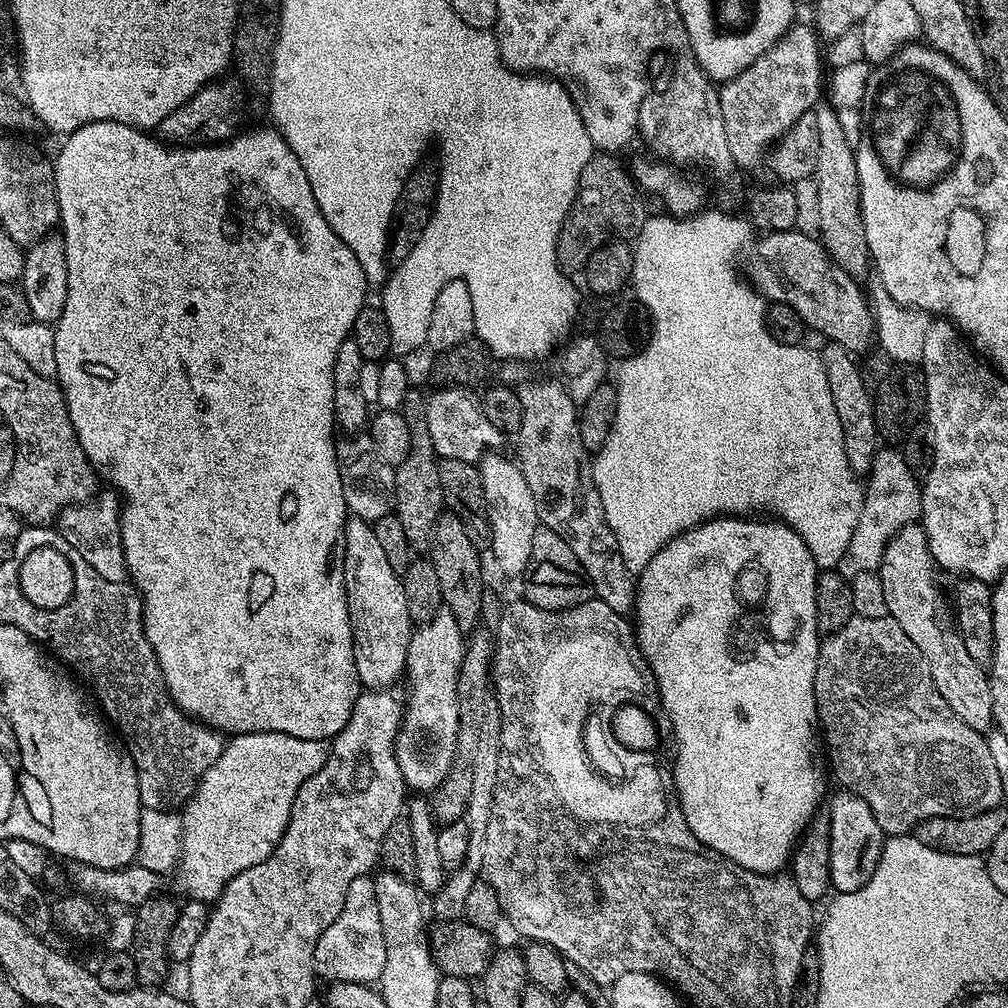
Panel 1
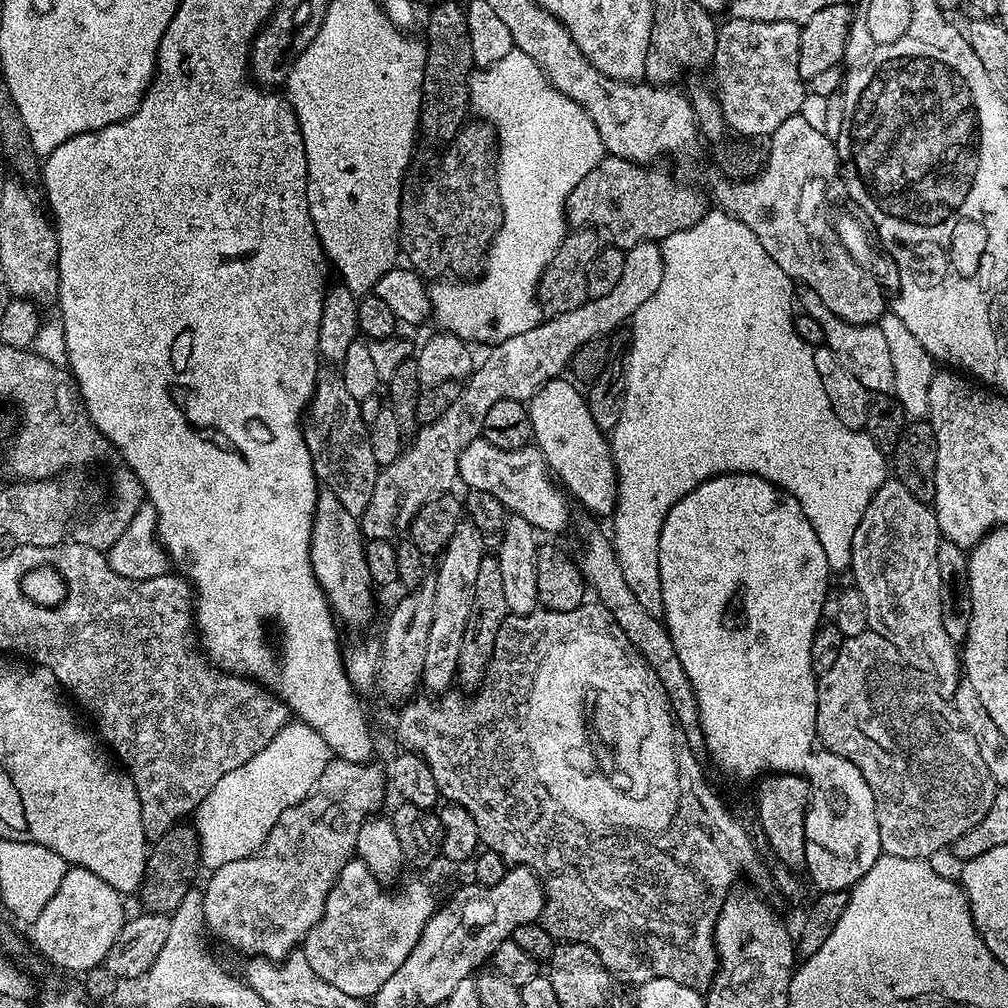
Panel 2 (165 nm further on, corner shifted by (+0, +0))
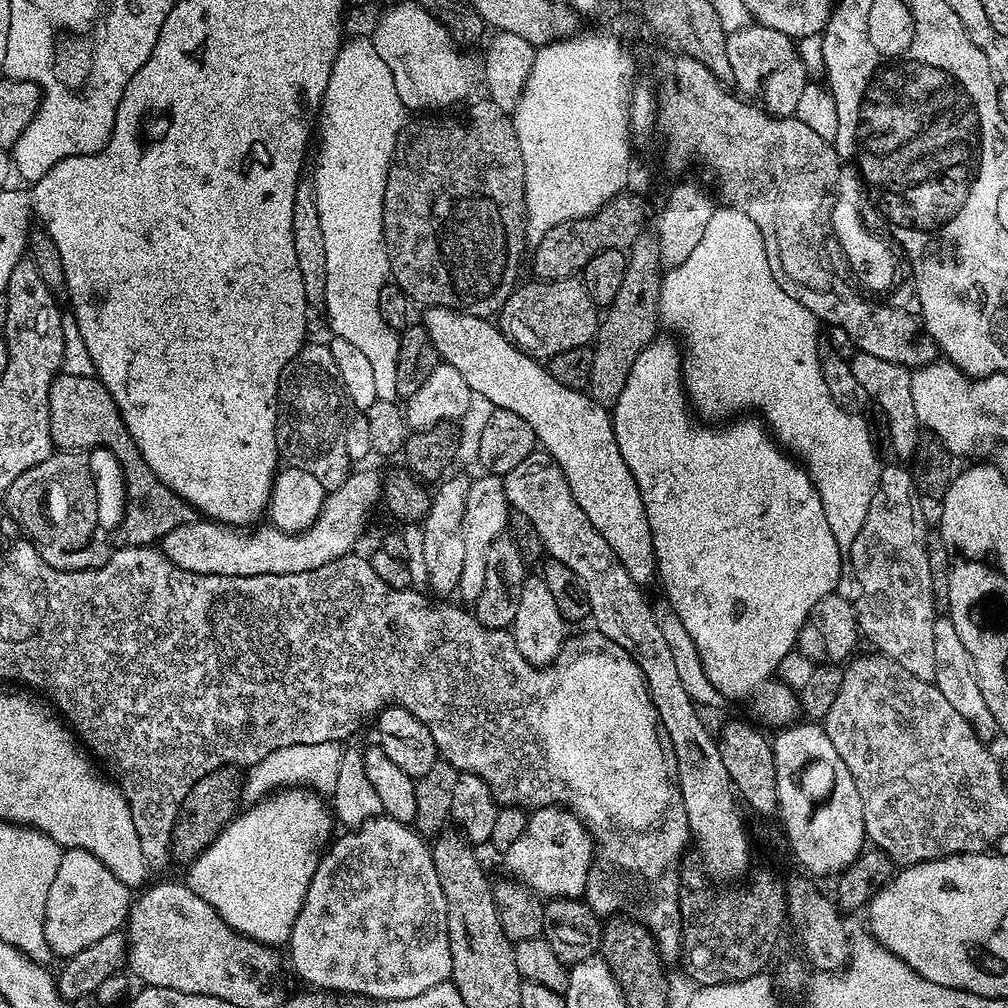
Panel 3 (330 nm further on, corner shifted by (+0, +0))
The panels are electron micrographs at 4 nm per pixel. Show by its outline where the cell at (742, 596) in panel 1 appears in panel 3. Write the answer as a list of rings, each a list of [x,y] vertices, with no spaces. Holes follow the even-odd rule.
[[[657,338],[645,346],[642,354],[638,354],[626,378],[626,386],[622,386],[622,394],[618,394],[618,402],[610,409],[614,438],[618,438],[618,450],[622,450],[622,458],[626,458],[626,466],[630,466],[630,474],[634,474],[634,482],[638,482],[638,490],[642,494],[642,502],[646,510],[646,518],[650,522],[650,534],[658,561],[658,580],[659,583],[664,583],[664,592],[668,595],[665,596],[666,602],[676,611],[678,618],[682,618],[682,626],[686,626],[686,634],[694,638],[694,646],[702,658],[706,678],[714,682],[714,686],[725,701],[748,700],[751,696],[756,696],[756,712],[764,716],[766,723],[788,726],[798,716],[797,693],[780,682],[768,684],[765,688],[760,687],[771,676],[777,675],[780,663],[788,657],[789,652],[797,647],[796,639],[799,638],[800,631],[805,631],[808,615],[814,610],[814,606],[824,596],[837,591],[836,583],[840,580],[842,550],[838,542],[834,542],[830,522],[826,522],[826,514],[822,510],[822,498],[814,482],[808,477],[808,469],[797,463],[787,451],[778,447],[775,439],[769,435],[765,425],[759,419],[736,418],[725,423],[728,424],[725,428],[707,428],[706,425],[699,424],[699,422],[704,423],[699,419],[692,420],[690,400],[686,395],[682,379],[682,352],[677,345],[676,348],[670,341]]]

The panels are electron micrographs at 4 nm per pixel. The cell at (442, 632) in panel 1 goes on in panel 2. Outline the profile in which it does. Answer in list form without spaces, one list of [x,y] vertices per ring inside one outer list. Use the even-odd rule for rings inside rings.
[[[462,522],[456,527],[454,532],[454,538],[450,538],[450,542],[444,547],[442,555],[439,557],[438,563],[440,563],[440,570],[434,577],[434,583],[436,586],[436,594],[434,596],[434,623],[430,626],[430,638],[426,645],[426,666],[424,667],[424,679],[422,681],[423,687],[429,688],[430,691],[436,692],[432,694],[443,694],[453,687],[456,680],[456,667],[458,666],[458,650],[462,650],[462,634],[466,634],[466,622],[470,622],[470,606],[474,606],[474,581],[478,579],[478,566],[482,562],[482,558],[486,554],[484,546],[484,538],[480,535],[480,532],[471,522]]]

